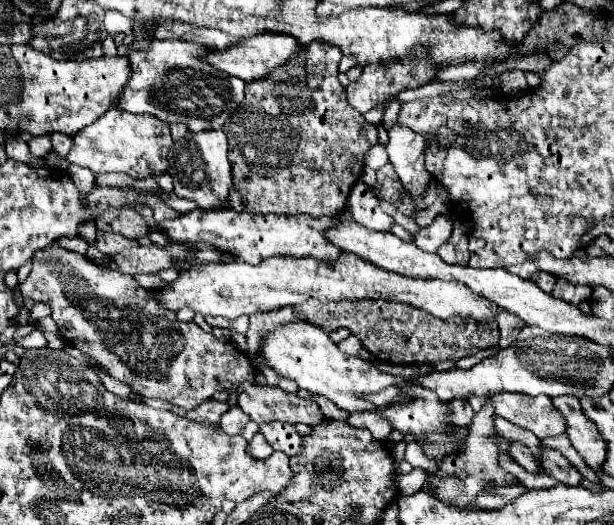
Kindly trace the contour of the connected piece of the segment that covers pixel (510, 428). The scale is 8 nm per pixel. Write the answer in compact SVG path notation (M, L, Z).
M495 417L495 419L493 419L493 429L495 429L495 433L497 433L499 437L509 439L509 441L519 441L519 443L527 445L537 459L541 457L541 453L539 453L539 439L537 439L531 431L521 429L521 427L509 423L509 421L503 419L503 417Z

